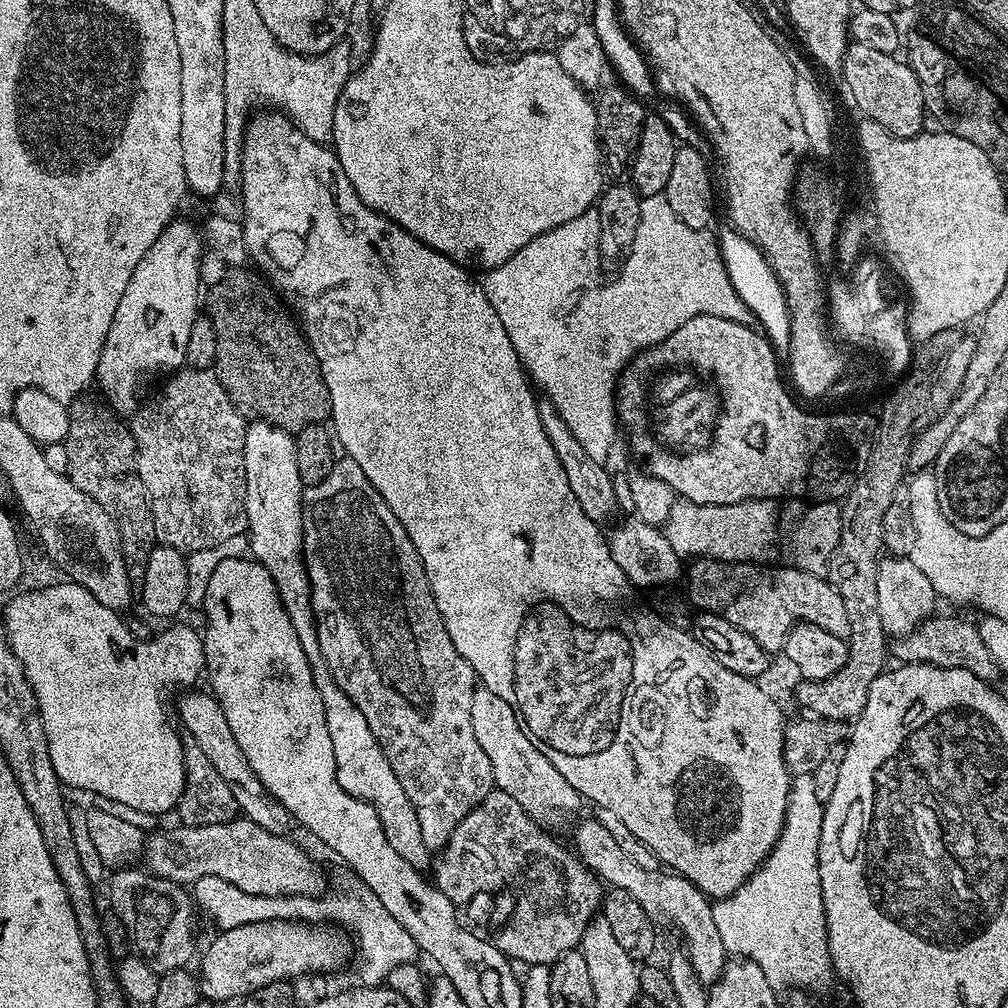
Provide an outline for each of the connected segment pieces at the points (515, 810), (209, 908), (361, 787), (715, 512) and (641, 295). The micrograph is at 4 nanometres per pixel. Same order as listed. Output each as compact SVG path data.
M494 790L486 794L482 803L470 810L470 814L462 818L462 822L458 822L444 847L439 849L437 856L440 857L437 860L435 857L430 868L431 882L457 906L468 904L474 894L483 892L511 890L516 895L514 914L504 923L503 928L495 933L494 943L496 949L504 953L509 960L521 960L524 966L551 966L567 952L579 949L586 926L602 908L601 881L580 861L575 851L568 849L567 852L548 832L551 831L545 830L529 818L526 810L522 810L522 806L518 806L518 802L510 798L510 794Z
M207 876L194 885L194 904L223 930L234 926L246 926L254 922L270 922L271 920L298 920L301 922L326 922L334 920L338 914L331 906L324 904L321 908L312 909L314 903L311 896L259 896L248 894L246 890L238 890L230 882L222 882L222 878Z
M253 420L246 427L244 443L244 477L246 478L246 518L248 519L247 537L250 541L251 559L257 560L274 578L274 586L280 595L286 614L290 614L290 622L294 622L294 634L298 634L298 642L302 642L302 650L306 650L306 658L312 667L316 693L322 698L322 706L326 714L326 730L330 730L330 746L334 746L334 766L338 786L346 790L354 798L374 806L374 814L378 814L378 822L382 822L382 834L386 834L386 842L400 857L406 858L410 866L424 870L430 864L430 850L426 842L422 842L422 830L418 827L416 808L406 798L406 790L402 790L402 782L398 782L398 774L390 766L382 746L374 738L366 718L362 718L362 710L354 706L351 698L334 682L326 662L322 658L322 650L318 646L316 633L316 615L312 612L312 587L308 581L308 567L304 565L304 509L305 485L298 478L298 458L296 457L295 435L268 424L265 420Z
M677 499L670 510L670 516L662 525L670 546L682 558L707 558L729 562L768 562L776 548L776 535L780 532L780 512L770 500L747 500L737 504L718 506L717 504L695 504L689 500Z
M659 192L641 199L638 230L634 234L634 246L623 264L619 265L620 276L614 277L609 284L603 284L600 281L600 268L602 269L600 247L598 246L600 223L598 222L598 210L595 206L587 208L582 214L578 214L578 218L570 218L570 222L562 222L562 226L554 226L554 230L546 230L546 234L538 234L538 238L526 242L526 246L522 246L522 250L518 250L518 254L514 254L514 258L506 258L506 262L502 262L502 266L489 268L483 273L482 278L486 283L486 298L490 298L490 306L494 306L494 314L498 314L502 326L506 326L506 334L510 334L510 342L514 342L514 350L518 354L525 372L530 374L538 388L538 383L540 383L540 388L544 391L543 395L556 407L562 422L566 422L566 426L570 426L574 438L578 438L582 450L586 450L586 454L590 454L590 458L601 462L607 461L607 456L611 454L612 447L616 444L616 432L618 436L616 385L624 367L630 361L635 360L641 352L645 352L648 348L653 348L666 338L670 338L670 334L674 334L674 330L678 330L678 326L682 326L682 322L690 322L690 318L695 316L726 318L726 322L738 322L738 326L757 327L755 314L747 308L746 303L742 302L742 298L738 296L738 291L734 290L734 285L730 282L726 266L723 264L723 256L720 253L717 237L713 233L711 236L710 233L711 231L708 230L686 226L686 222L682 222L678 218L678 214L674 214L674 210L670 210L670 202L665 198L663 192Z

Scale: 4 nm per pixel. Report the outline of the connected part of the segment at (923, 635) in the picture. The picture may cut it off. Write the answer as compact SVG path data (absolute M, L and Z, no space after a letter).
M933 615L923 620L918 627L903 638L897 639L891 645L890 652L897 656L900 664L933 664L943 668L957 668L958 670L970 670L978 678L989 682L999 677L1000 667L994 660L994 654L986 648L986 642L982 642L982 634L975 623L963 620L960 616Z

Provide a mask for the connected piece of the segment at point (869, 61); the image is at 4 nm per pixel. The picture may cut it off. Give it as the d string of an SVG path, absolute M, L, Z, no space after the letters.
M849 43L848 53L844 55L842 77L852 100L864 111L869 120L878 122L892 136L910 138L925 131L924 95L920 79L914 74L911 64L903 59L882 54L882 50L870 50L870 46Z

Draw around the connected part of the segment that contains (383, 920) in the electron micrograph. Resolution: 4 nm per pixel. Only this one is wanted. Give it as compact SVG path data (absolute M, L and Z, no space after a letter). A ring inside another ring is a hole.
M348 878L348 881L341 886L340 892L344 895L344 901L340 904L340 912L349 916L348 928L356 935L357 944L354 948L360 951L360 976L365 985L380 986L387 981L390 970L394 966L403 964L411 965L412 959L418 956L418 949L414 938L386 914L386 906L378 902L378 898L361 880Z

